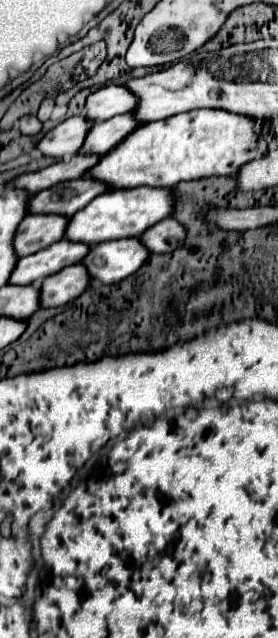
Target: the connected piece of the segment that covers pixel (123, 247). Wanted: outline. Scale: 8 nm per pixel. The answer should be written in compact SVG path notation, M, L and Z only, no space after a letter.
M135 237L103 241L91 247L91 251L81 261L91 279L101 283L119 283L121 279L133 275L147 259L149 251Z

